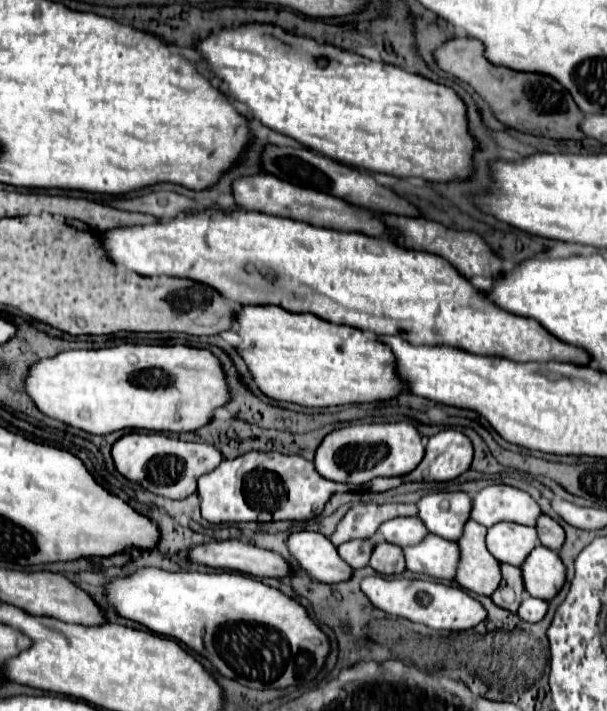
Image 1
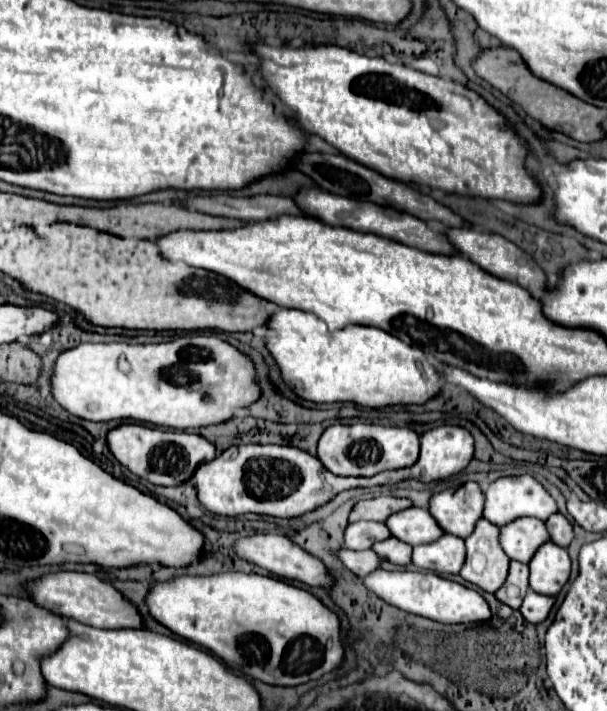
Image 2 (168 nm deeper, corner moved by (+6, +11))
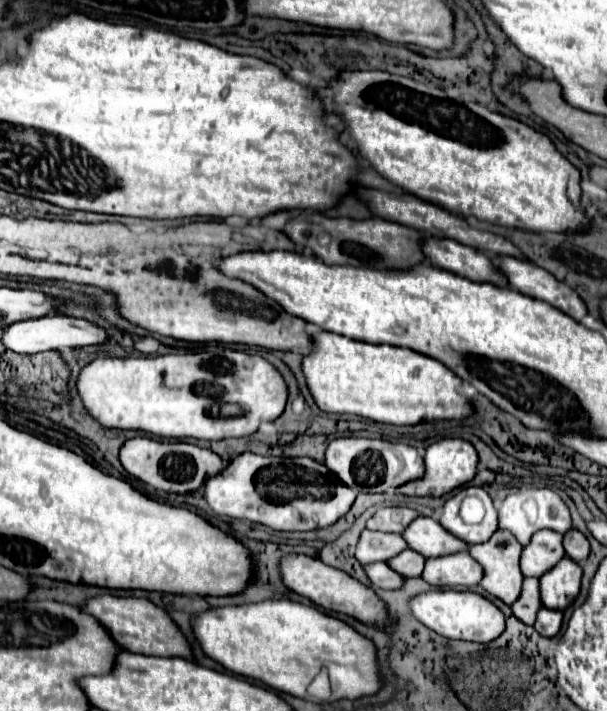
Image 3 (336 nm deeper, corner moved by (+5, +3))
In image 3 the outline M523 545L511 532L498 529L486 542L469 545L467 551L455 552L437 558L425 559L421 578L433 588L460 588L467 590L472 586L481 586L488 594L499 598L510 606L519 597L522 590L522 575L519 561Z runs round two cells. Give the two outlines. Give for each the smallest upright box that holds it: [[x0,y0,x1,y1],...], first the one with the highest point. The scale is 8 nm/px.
[[467,529,523,606],[421,551,482,590]]

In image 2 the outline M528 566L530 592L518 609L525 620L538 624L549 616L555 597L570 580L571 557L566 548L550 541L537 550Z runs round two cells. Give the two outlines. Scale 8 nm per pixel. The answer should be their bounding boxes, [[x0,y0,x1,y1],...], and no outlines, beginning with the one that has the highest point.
[[529,541,571,597],[518,590,556,624]]

